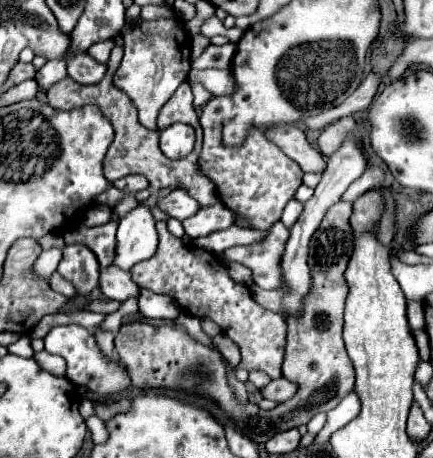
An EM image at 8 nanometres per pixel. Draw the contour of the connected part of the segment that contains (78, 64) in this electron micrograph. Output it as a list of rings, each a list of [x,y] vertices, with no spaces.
[[[79,53],[75,57],[69,57],[69,61],[67,61],[67,73],[69,73],[69,77],[73,77],[75,81],[79,81],[83,85],[99,83],[101,77],[105,75],[105,71],[107,71],[105,65],[97,63],[87,53]]]

